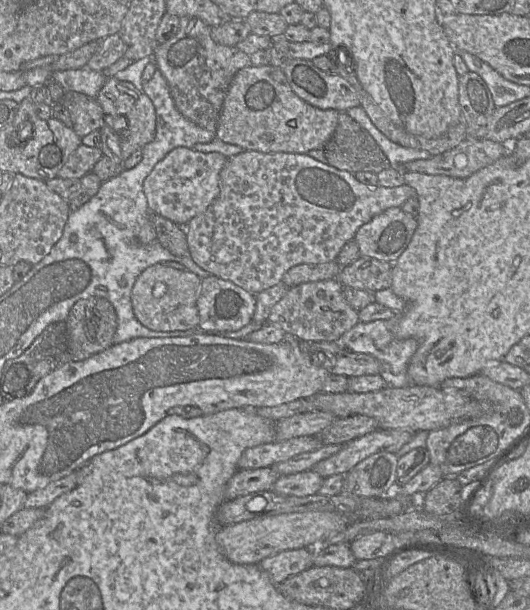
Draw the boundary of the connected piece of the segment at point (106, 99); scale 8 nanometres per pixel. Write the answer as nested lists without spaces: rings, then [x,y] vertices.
[[[109,77],[96,100],[101,105],[105,115],[122,116],[126,119],[126,127],[116,124],[115,128],[121,128],[125,132],[125,137],[117,138],[116,132],[108,132],[109,144],[103,143],[101,150],[104,156],[112,159],[115,163],[124,163],[135,151],[142,148],[154,140],[156,135],[156,113],[151,99],[139,90],[134,84],[121,81],[116,77]]]

